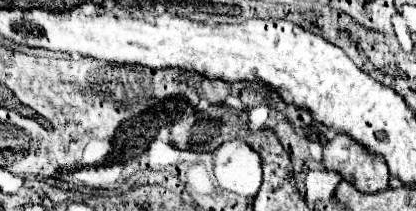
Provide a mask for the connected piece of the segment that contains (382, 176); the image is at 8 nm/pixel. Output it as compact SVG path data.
M335 136L323 148L323 164L329 170L341 172L361 192L379 192L389 184L389 170L383 156L367 152L363 144L355 144L351 136Z

